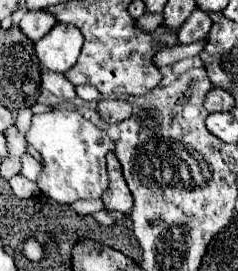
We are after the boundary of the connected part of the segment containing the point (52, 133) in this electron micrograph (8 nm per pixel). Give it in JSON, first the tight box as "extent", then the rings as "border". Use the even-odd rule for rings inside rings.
{"extent":[26,110,114,204],"border":[[[50,110],[32,118],[32,130],[26,138],[44,158],[44,170],[38,178],[38,186],[44,196],[50,196],[58,204],[72,204],[74,200],[100,198],[108,188],[106,154],[114,150],[112,140],[100,128],[90,124],[78,112]]]}

